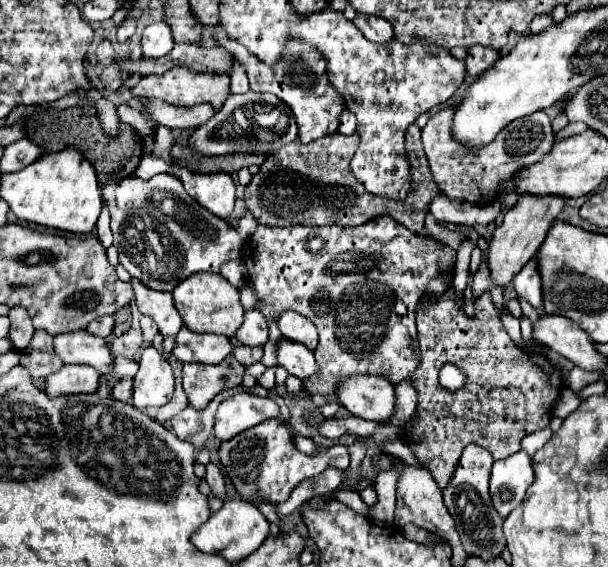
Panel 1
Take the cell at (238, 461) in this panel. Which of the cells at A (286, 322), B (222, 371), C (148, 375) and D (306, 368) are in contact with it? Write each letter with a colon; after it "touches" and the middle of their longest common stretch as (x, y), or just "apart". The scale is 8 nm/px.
A: apart
B: apart
C: apart
D: apart

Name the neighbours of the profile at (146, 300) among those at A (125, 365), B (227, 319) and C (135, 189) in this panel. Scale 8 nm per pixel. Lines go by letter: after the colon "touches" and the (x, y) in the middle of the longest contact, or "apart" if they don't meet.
A: apart
B: touches (177, 309)
C: touches (151, 287)

